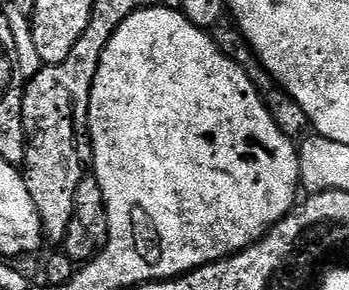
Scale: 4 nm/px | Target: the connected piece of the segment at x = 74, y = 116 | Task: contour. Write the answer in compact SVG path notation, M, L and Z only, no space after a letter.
M89 31L84 35L77 47L60 65L43 65L35 78L26 82L23 90L23 126L29 134L27 138L27 159L25 162L25 176L29 195L37 203L37 209L43 220L43 231L48 242L62 242L72 220L77 217L75 207L75 192L78 184L88 176L89 166L92 164L91 135L87 128L89 119L89 103L91 102L91 88L99 70L99 57L107 46L108 34Z

